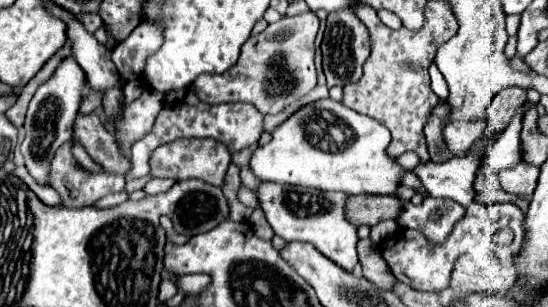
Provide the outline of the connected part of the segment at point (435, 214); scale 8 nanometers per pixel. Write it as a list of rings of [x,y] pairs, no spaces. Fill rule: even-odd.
[[[426,196],[420,206],[406,202],[396,218],[400,228],[420,230],[434,244],[442,244],[448,238],[452,226],[464,216],[464,206],[450,198]]]

